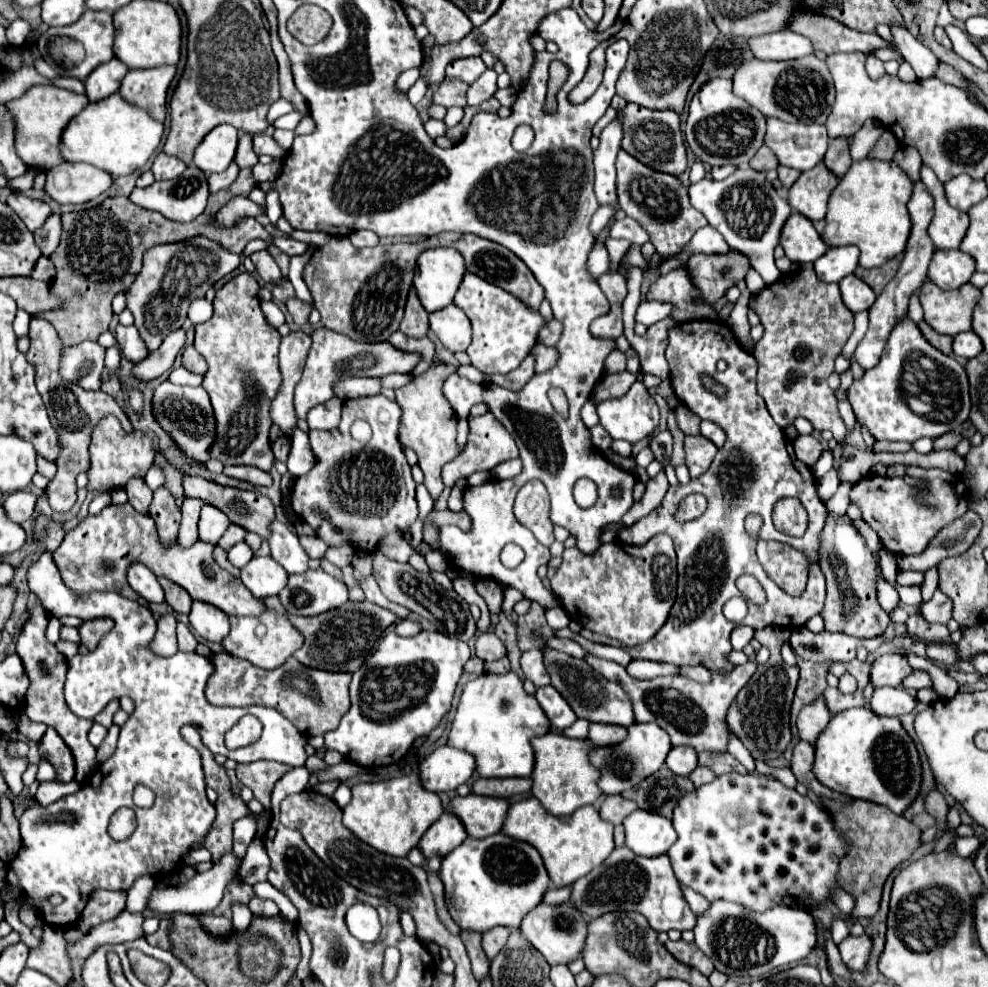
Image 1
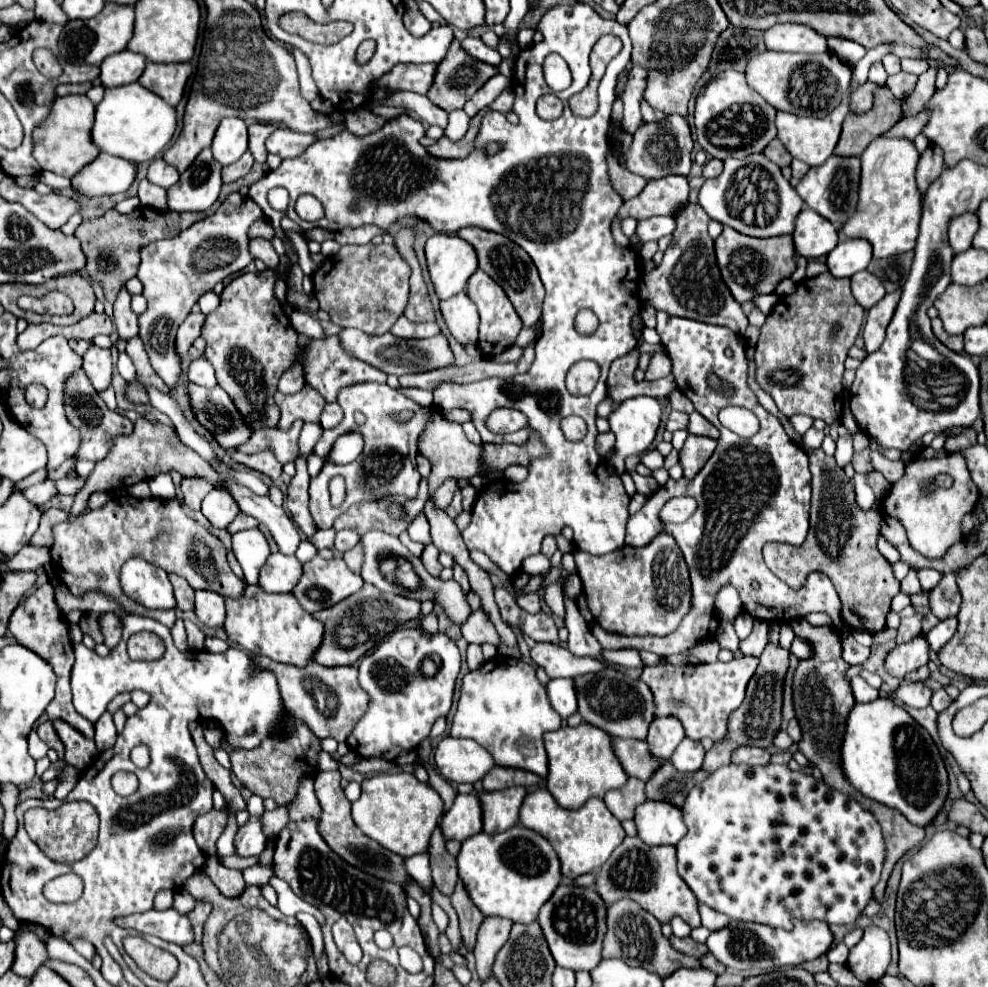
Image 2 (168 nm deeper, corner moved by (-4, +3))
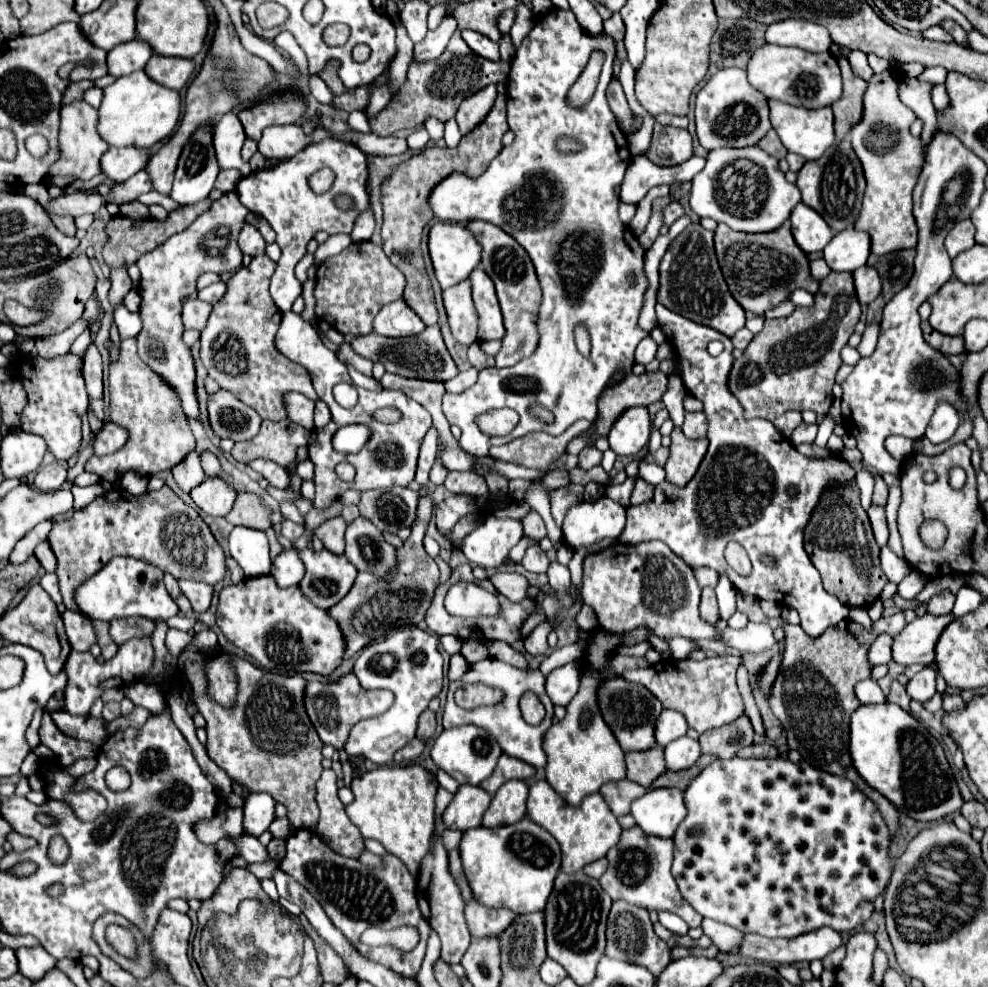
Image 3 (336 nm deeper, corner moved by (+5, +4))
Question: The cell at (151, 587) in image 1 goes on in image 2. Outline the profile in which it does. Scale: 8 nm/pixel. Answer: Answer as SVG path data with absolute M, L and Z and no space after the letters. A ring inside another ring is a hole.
M133 557L123 563L119 581L121 581L123 593L147 609L175 609L177 607L167 573L147 563L141 557Z

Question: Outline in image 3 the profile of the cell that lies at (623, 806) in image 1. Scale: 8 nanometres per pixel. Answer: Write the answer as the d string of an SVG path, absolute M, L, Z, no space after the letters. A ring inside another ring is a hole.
M618 780L618 782L608 782L600 788L602 798L606 800L608 808L612 810L614 816L624 816L630 812L630 802L638 796L642 796L646 792L646 788L642 788L636 782L630 780Z

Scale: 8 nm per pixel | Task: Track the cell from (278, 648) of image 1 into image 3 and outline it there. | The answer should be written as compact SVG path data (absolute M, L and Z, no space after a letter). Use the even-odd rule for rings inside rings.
M272 576L246 578L220 592L216 624L236 648L250 654L268 672L332 674L342 664L344 636L338 624L310 604L298 586L278 588Z

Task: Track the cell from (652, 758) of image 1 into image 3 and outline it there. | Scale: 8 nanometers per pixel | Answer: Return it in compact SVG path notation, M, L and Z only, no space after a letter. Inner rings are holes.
M662 710L658 720L656 720L656 728L654 728L654 736L656 736L656 744L658 746L666 746L670 744L672 740L684 736L688 730L686 726L686 720L682 718L680 712L674 712L674 710Z

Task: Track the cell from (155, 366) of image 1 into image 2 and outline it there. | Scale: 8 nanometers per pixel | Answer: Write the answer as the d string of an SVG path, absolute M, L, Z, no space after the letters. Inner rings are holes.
M201 311L199 313L191 313L181 323L181 327L177 331L177 349L179 349L179 355L185 355L185 351L191 347L191 343L201 335L203 323L205 323L205 315Z

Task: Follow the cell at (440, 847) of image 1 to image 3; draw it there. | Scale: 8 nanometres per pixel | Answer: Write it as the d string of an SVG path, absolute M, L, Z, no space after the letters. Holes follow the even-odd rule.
M460 786L442 814L446 828L460 832L478 828L482 824L482 814L490 806L490 800L492 796L480 786Z

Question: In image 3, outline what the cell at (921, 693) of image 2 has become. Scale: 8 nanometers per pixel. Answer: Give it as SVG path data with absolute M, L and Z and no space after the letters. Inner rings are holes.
M926 666L922 668L912 680L908 680L906 684L906 692L912 700L918 700L918 702L926 702L934 696L936 692L936 670Z

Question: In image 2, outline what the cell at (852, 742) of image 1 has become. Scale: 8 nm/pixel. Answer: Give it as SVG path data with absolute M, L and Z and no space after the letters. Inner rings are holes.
M881 697L853 707L843 739L843 771L863 795L899 809L911 823L921 827L933 823L949 793L943 757L927 729L903 707Z

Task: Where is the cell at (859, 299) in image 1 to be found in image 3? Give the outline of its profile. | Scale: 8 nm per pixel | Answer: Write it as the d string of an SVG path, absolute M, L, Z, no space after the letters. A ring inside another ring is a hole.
M862 266L862 268L854 270L852 276L854 276L854 288L856 288L858 302L870 304L882 290L882 282L880 282L878 272L870 266Z

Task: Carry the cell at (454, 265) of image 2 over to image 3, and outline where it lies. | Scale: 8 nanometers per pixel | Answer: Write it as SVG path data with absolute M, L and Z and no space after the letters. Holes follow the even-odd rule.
M434 224L428 236L428 250L442 290L466 280L480 262L480 244L462 224Z

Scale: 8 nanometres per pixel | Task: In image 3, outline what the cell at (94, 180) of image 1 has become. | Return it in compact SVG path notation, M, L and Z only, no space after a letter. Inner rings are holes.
M110 148L100 160L100 172L112 182L126 182L146 166L150 150L142 148Z

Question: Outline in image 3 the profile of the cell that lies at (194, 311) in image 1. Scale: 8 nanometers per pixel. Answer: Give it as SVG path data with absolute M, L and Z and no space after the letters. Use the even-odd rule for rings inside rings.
M220 280L220 282L212 284L212 286L206 286L206 288L198 290L198 300L208 302L208 304L216 304L224 296L224 292L226 292L226 282Z

